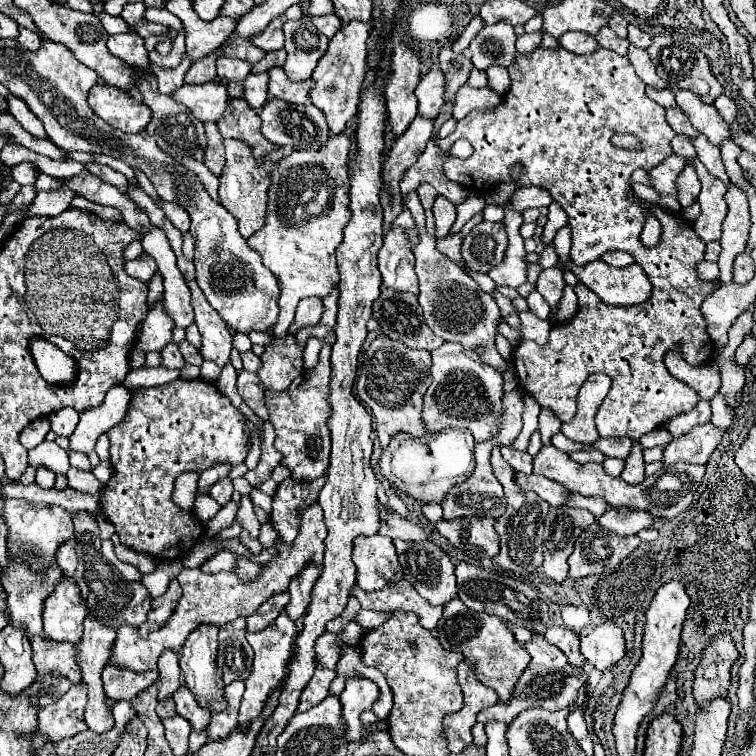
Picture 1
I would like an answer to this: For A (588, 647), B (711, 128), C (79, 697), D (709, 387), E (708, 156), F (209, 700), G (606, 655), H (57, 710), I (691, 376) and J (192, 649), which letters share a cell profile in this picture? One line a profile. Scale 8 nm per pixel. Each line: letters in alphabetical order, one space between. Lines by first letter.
A G
B
C H
D I
E
F J

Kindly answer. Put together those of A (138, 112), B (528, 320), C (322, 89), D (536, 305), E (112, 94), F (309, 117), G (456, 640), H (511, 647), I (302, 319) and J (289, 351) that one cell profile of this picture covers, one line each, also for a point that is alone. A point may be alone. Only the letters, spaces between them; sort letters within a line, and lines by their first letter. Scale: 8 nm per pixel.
A E
B
C
D
F
G H
I
J

